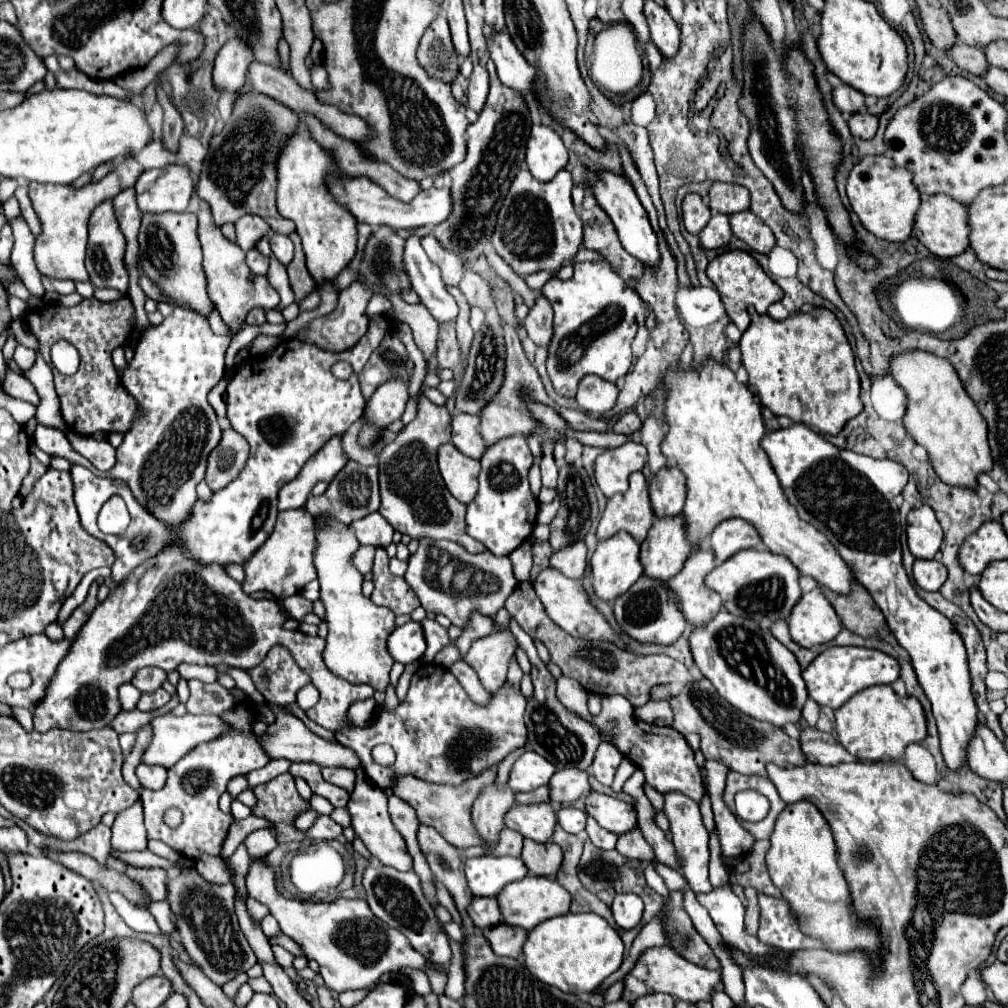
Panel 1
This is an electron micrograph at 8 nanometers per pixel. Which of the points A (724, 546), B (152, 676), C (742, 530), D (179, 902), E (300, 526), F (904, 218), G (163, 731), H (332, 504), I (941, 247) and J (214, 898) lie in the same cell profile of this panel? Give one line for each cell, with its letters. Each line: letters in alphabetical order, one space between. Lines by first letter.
A C
B
D J
E
F
G
H
I

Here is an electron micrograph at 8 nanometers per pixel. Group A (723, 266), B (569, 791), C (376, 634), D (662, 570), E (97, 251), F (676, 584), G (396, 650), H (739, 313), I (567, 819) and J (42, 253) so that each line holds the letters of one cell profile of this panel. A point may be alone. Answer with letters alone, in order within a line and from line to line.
A H
B
C
D
E
F
G
I
J

